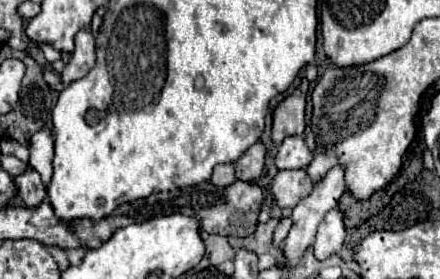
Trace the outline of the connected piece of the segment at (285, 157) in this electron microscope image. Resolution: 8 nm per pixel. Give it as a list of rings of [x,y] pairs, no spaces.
[[[301,136],[285,138],[277,150],[277,156],[275,156],[275,164],[279,170],[305,168],[311,160],[313,160],[313,154]]]

